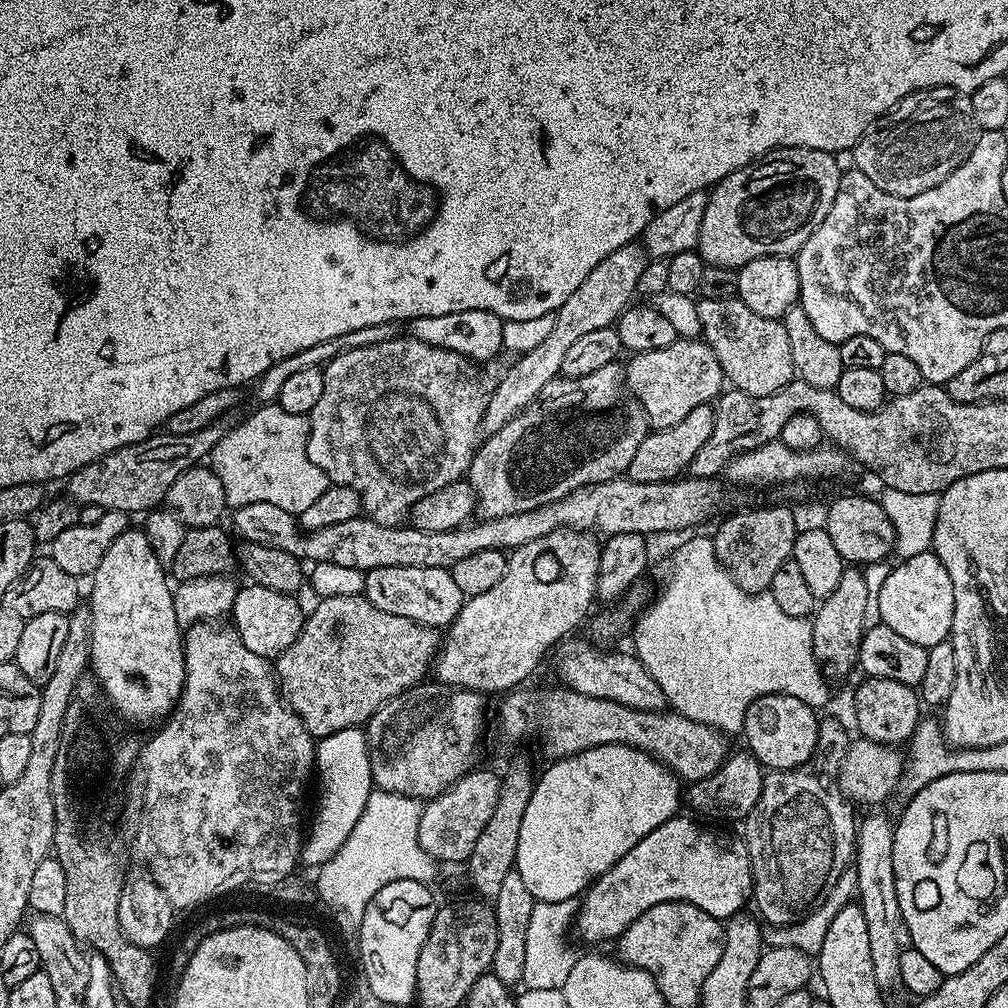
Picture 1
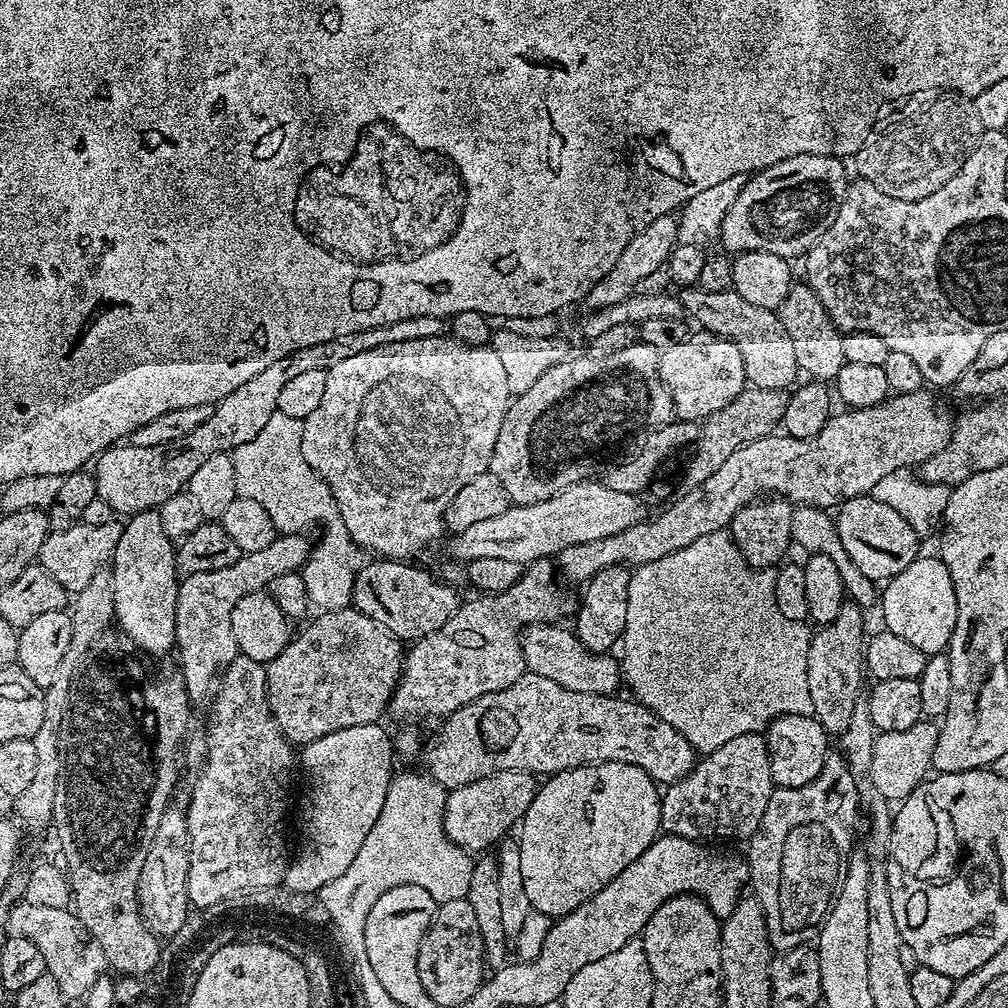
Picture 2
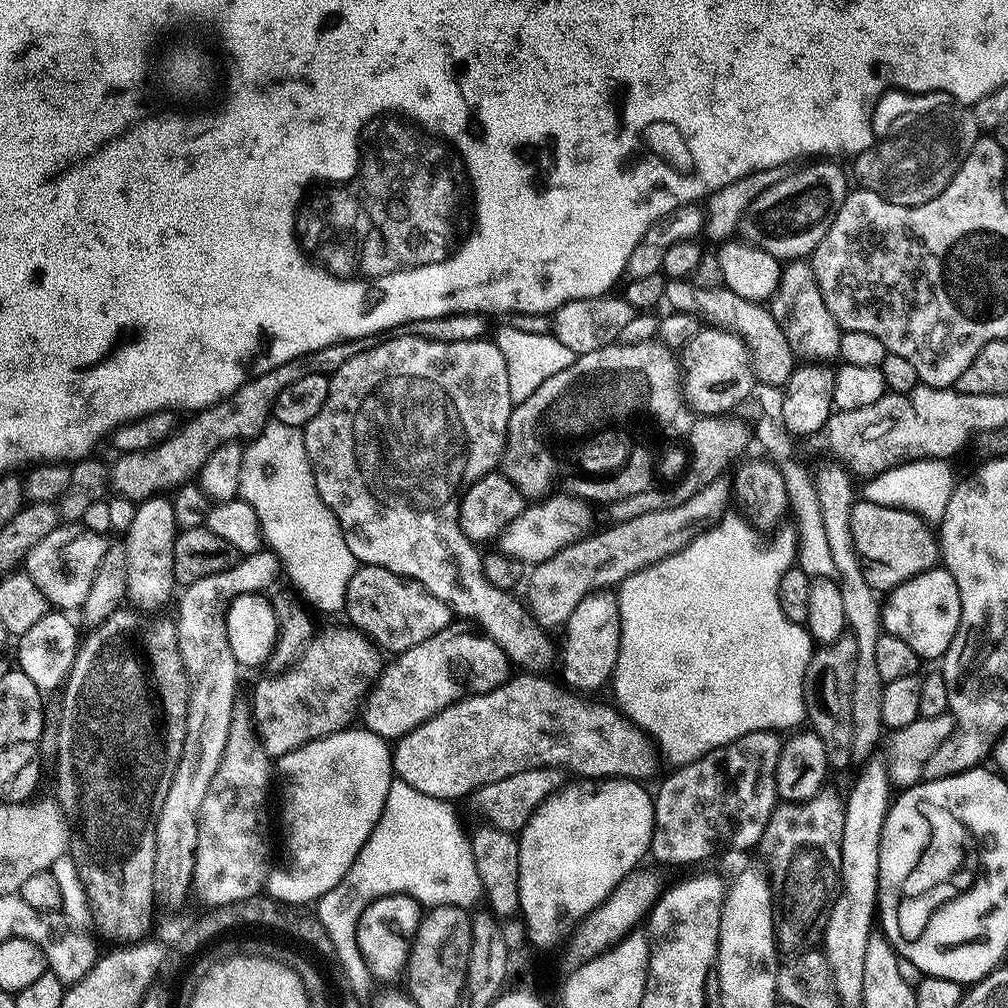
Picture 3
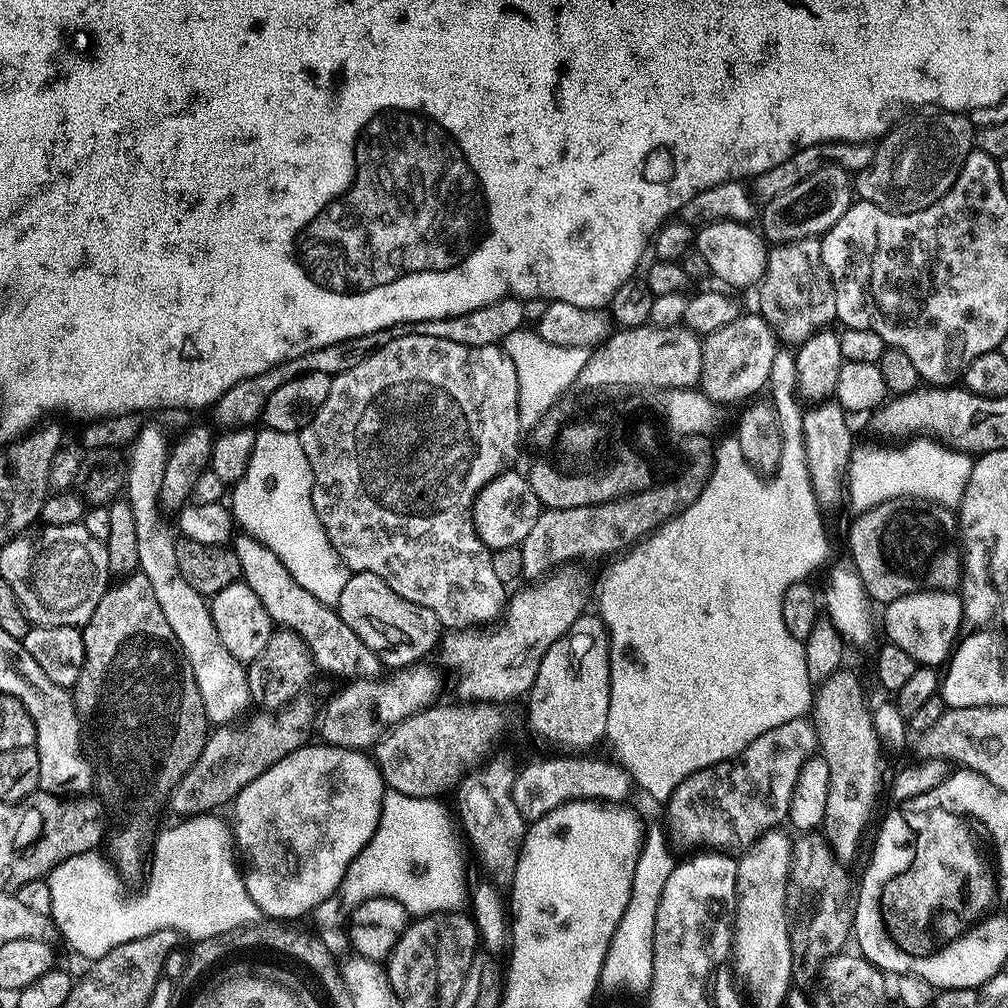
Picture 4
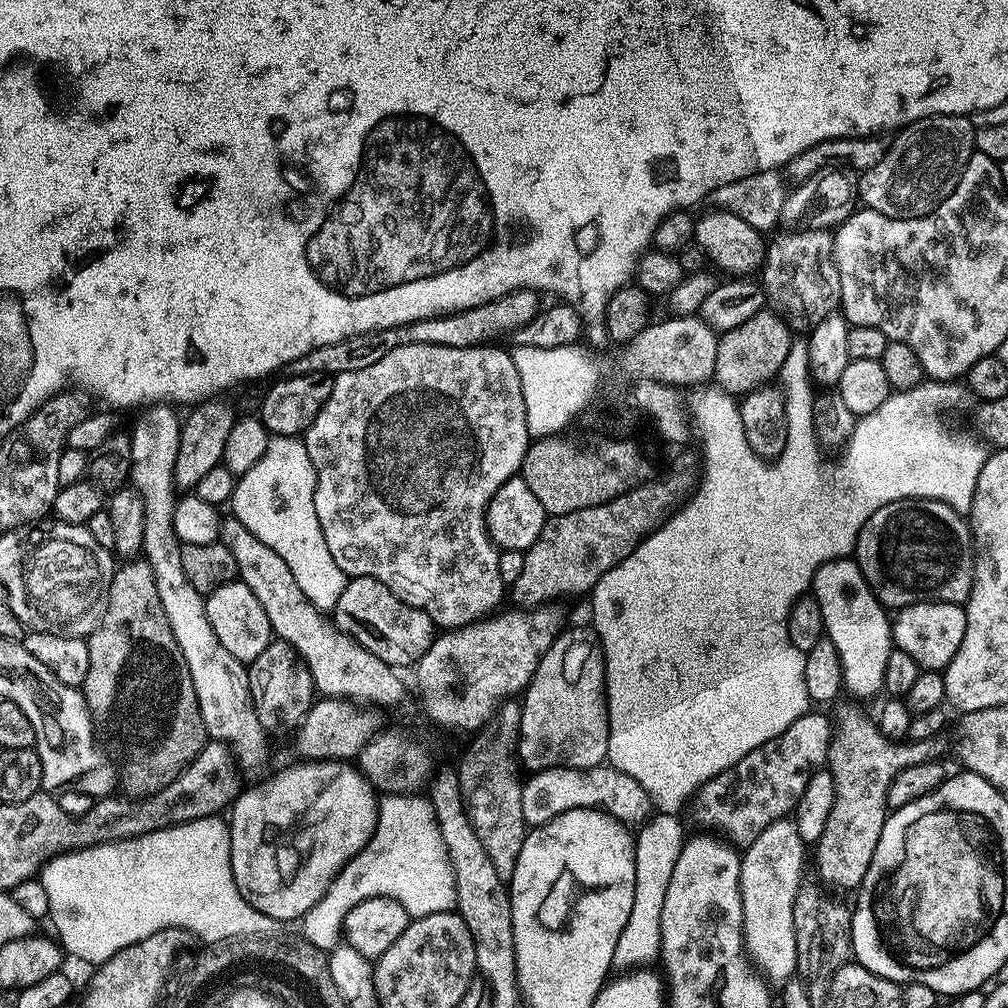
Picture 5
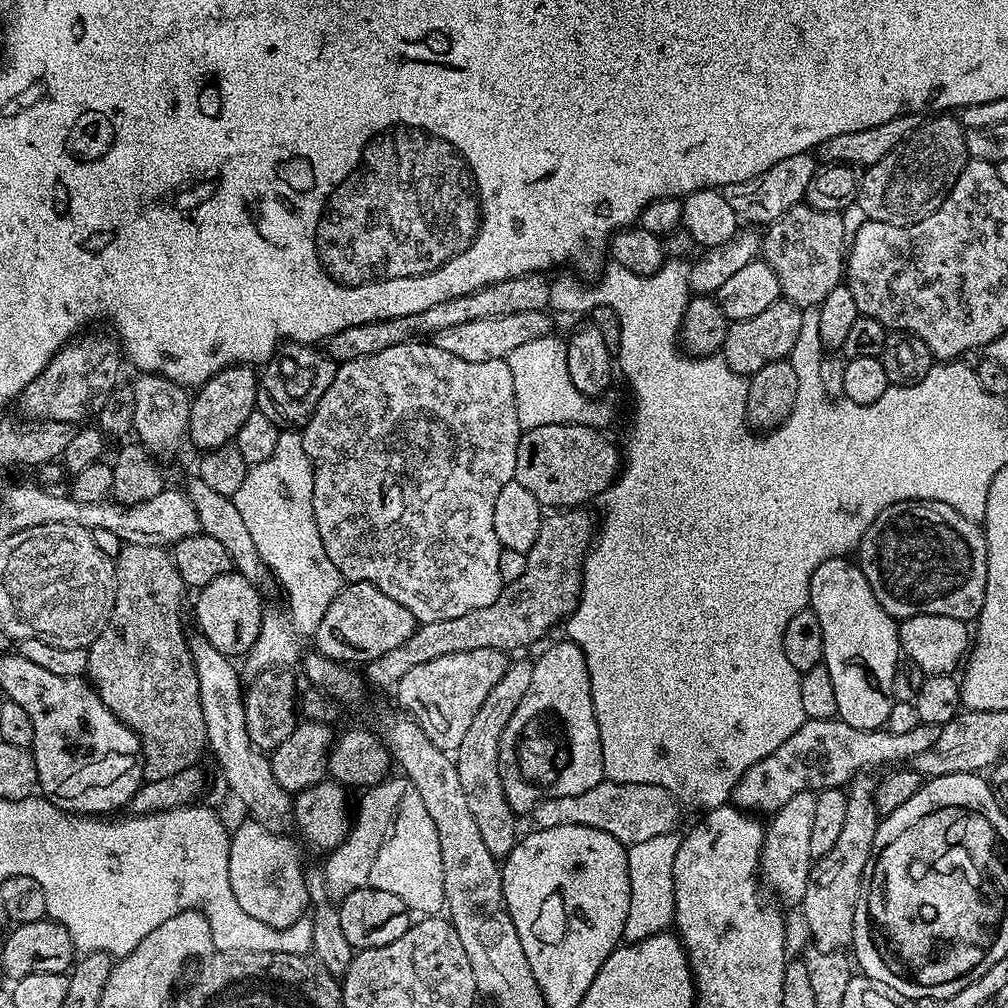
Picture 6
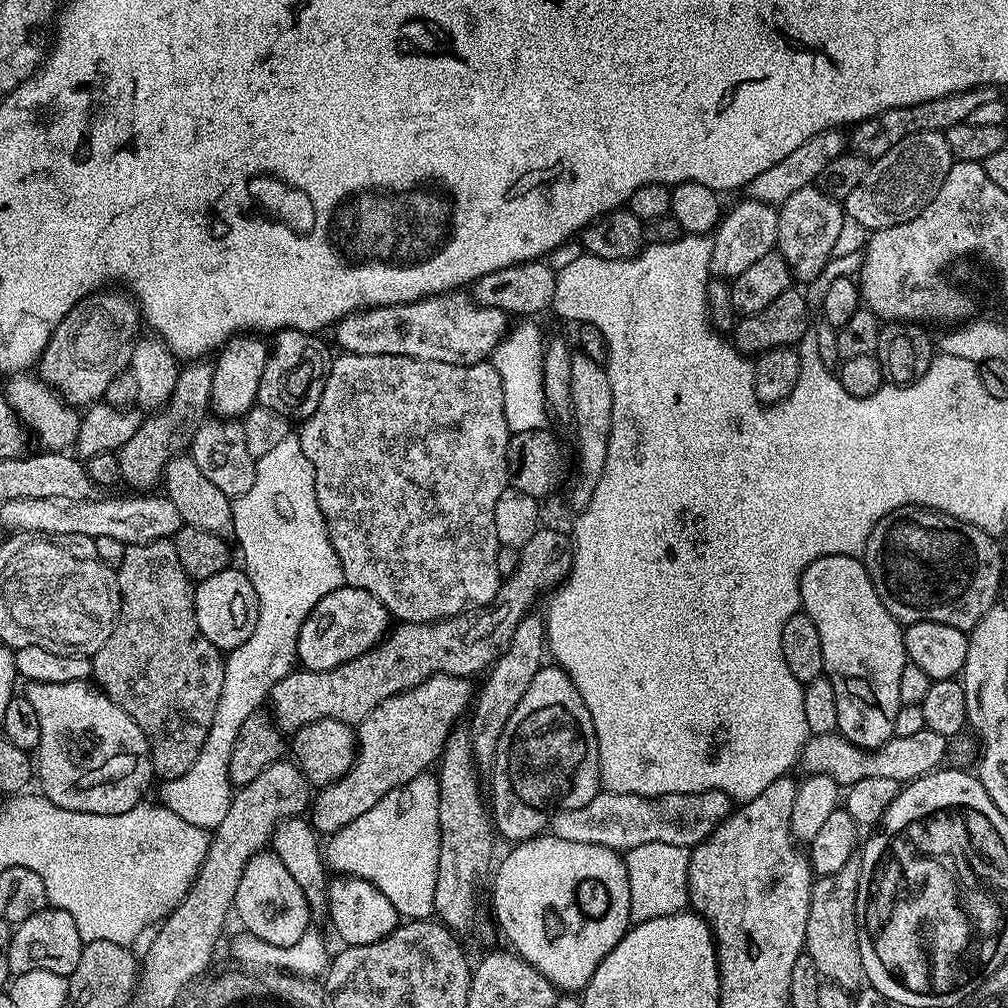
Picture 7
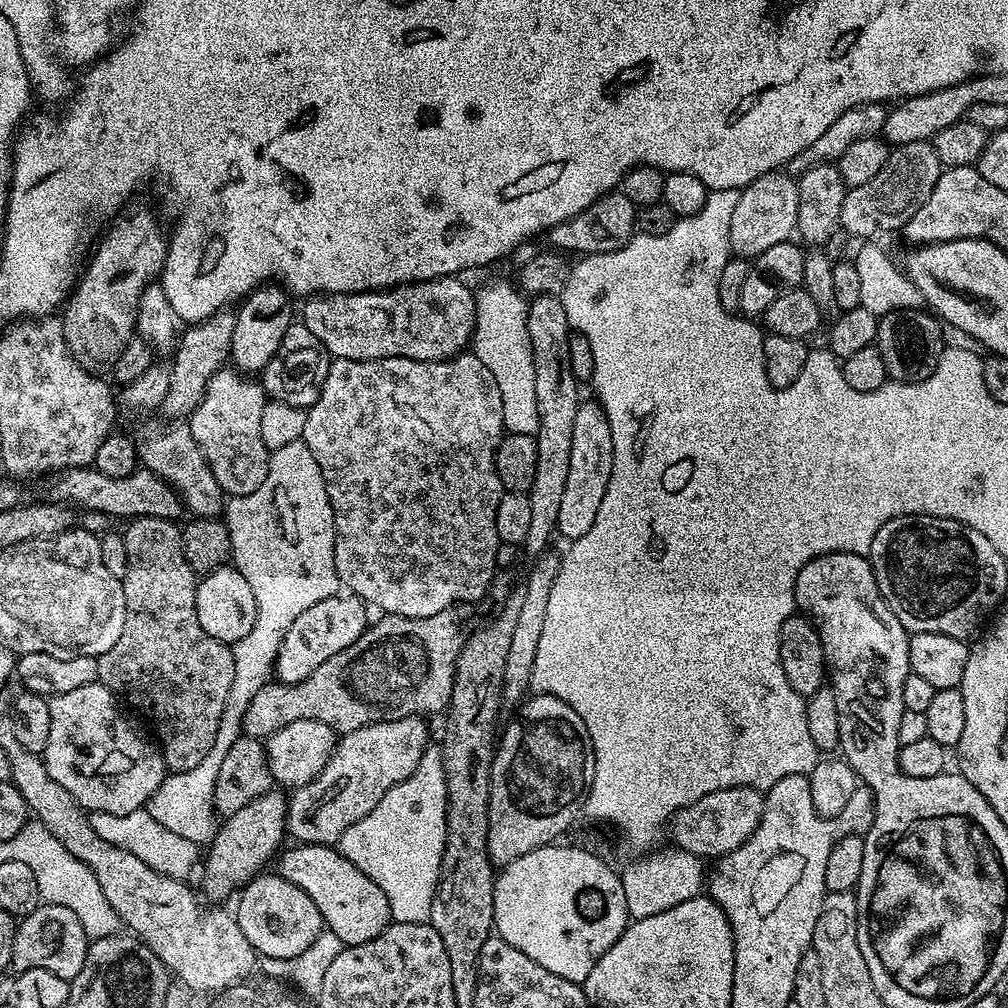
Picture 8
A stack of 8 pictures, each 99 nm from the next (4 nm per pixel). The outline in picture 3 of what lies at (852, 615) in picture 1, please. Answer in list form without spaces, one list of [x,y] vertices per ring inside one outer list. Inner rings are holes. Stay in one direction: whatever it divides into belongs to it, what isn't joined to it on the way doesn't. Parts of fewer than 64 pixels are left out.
[[[845,634],[833,644],[819,647],[808,664],[806,678],[804,679],[804,710],[807,723],[811,731],[822,738],[822,742],[833,753],[840,752],[843,748],[851,749],[852,724],[851,724],[851,694],[854,689],[854,666],[855,666],[856,646],[851,635]]]

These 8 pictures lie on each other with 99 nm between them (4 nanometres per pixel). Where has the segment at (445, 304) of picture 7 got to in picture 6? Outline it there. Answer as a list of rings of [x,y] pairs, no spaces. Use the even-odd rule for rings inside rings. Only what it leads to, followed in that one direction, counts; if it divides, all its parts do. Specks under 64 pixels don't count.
[[[522,310],[518,314],[474,318],[470,322],[462,322],[462,326],[449,326],[446,330],[438,330],[434,334],[434,343],[449,354],[466,358],[466,362],[503,360],[511,352],[518,350],[518,346],[526,346],[526,342],[553,335],[554,328],[548,315],[545,310]]]

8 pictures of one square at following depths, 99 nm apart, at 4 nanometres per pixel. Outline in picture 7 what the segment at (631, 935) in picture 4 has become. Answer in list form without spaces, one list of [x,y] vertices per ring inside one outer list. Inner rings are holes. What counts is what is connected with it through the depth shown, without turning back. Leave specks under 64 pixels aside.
[[[646,842],[646,846],[634,846],[624,856],[624,869],[630,882],[630,921],[637,924],[650,918],[666,918],[689,907],[688,857],[689,849],[682,846],[666,846],[666,842]]]

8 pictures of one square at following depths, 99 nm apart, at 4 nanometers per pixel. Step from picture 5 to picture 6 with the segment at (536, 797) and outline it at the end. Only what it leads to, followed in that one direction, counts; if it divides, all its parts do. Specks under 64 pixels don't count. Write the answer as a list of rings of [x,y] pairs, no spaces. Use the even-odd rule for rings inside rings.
[[[605,778],[598,786],[594,786],[594,790],[586,790],[586,794],[539,801],[532,809],[530,819],[536,828],[590,826],[608,832],[618,838],[622,845],[631,846],[673,831],[677,827],[676,819],[680,816],[680,808],[676,804],[679,804],[677,797],[669,794],[662,786],[618,784]]]

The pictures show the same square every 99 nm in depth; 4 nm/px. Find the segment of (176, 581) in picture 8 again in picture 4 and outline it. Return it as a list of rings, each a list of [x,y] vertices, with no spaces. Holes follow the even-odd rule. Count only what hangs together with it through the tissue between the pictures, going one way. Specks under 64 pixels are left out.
[[[137,570],[109,587],[108,591],[104,593],[102,602],[98,602],[98,606],[94,606],[94,614],[90,614],[88,623],[84,625],[82,631],[84,633],[84,661],[82,670],[78,674],[78,682],[71,689],[72,701],[76,707],[76,717],[80,720],[82,748],[90,757],[93,769],[99,770],[100,767],[104,767],[104,773],[101,776],[99,773],[95,777],[94,792],[96,788],[97,794],[112,807],[114,815],[124,816],[128,812],[128,800],[124,796],[171,797],[172,789],[183,778],[184,773],[190,771],[193,762],[202,754],[205,743],[209,739],[207,728],[210,724],[210,717],[202,706],[202,694],[198,690],[198,682],[192,673],[190,662],[186,658],[178,638],[174,638],[174,630],[170,630],[170,622],[166,622],[166,614],[162,614],[162,606],[158,606],[158,597],[154,594],[154,586],[150,586],[150,578],[146,578],[143,572]]]

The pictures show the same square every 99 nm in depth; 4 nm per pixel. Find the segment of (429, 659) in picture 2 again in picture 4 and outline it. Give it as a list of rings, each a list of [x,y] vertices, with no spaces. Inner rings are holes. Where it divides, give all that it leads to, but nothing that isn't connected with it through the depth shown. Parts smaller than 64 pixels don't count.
[[[421,662],[415,666],[389,671],[383,678],[373,679],[361,692],[344,692],[333,698],[324,712],[324,726],[319,727],[323,743],[336,748],[368,750],[381,739],[380,724],[391,730],[406,718],[423,712],[436,696],[436,672]]]

